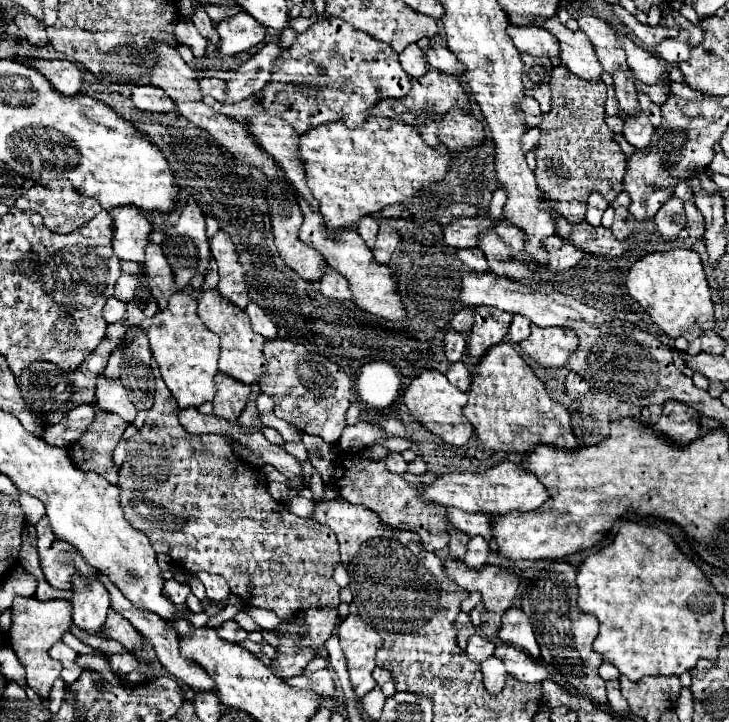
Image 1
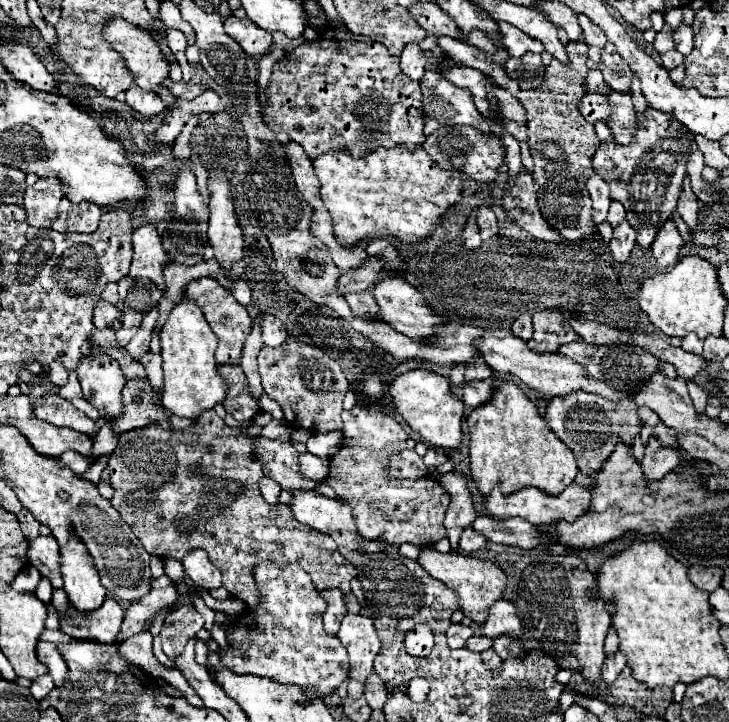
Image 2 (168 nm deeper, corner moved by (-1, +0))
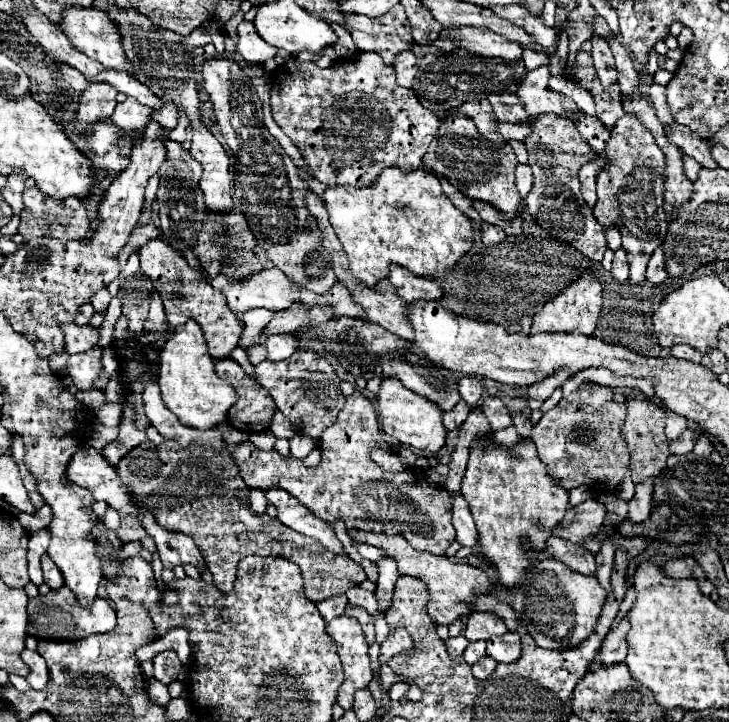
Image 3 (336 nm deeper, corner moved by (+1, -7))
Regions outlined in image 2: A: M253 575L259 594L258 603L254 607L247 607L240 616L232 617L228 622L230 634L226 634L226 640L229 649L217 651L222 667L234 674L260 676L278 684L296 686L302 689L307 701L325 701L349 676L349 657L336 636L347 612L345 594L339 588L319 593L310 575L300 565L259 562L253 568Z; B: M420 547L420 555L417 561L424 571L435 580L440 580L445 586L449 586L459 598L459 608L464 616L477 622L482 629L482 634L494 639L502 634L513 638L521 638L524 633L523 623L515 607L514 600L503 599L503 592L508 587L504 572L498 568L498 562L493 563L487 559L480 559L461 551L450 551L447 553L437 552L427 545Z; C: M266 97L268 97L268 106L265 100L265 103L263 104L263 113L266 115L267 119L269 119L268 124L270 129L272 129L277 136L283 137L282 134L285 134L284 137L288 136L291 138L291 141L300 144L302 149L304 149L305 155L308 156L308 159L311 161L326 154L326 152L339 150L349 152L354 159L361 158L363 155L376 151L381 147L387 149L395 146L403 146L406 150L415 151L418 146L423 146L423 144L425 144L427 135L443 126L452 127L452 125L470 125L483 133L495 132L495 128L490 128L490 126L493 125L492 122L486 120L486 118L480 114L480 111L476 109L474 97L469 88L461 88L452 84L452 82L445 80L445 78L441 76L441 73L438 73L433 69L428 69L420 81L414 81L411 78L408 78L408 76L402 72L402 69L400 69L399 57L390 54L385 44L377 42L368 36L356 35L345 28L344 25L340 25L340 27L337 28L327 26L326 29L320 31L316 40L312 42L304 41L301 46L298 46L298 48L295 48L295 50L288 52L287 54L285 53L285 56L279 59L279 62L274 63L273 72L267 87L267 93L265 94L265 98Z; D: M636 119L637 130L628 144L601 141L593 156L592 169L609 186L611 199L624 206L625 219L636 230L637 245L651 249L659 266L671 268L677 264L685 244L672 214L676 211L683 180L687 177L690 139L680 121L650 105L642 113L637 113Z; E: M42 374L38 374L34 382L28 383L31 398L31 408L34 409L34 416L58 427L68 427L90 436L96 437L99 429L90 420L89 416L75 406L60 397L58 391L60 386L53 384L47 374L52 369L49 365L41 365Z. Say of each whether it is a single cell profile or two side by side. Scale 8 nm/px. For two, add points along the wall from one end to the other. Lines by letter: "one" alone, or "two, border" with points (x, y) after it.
A: two, border (321, 593), (325, 605), (322, 626), (335, 635)
B: two, border (501, 598), (487, 610), (487, 616), (481, 625)
C: two, border (420, 81), (420, 104), (424, 120), (423, 131), (427, 134)
D: two, border (671, 218), (656, 232), (651, 248)
E: two, border (57, 394), (46, 393), (42, 395), (36, 401), (34, 410)

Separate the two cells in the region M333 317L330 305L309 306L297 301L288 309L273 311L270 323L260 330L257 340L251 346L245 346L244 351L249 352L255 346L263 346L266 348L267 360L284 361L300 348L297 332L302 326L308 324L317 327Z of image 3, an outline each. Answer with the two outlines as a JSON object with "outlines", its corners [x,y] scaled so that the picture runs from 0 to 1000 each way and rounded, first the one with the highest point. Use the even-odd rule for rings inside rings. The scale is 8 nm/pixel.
{"outlines":[[[[413,417],[402,420],[398,427],[374,431],[373,443],[365,453],[357,457],[353,471],[344,479],[336,479],[335,486],[342,488],[350,479],[361,479],[366,468],[374,463],[403,461],[407,463],[414,452],[421,449],[435,453],[440,447],[453,445],[457,438],[457,428],[453,422],[417,422]]],[[[390,461],[374,463],[366,468],[362,482],[366,488],[366,499],[369,500],[390,500],[398,490],[403,490],[412,482],[407,463]]]]}

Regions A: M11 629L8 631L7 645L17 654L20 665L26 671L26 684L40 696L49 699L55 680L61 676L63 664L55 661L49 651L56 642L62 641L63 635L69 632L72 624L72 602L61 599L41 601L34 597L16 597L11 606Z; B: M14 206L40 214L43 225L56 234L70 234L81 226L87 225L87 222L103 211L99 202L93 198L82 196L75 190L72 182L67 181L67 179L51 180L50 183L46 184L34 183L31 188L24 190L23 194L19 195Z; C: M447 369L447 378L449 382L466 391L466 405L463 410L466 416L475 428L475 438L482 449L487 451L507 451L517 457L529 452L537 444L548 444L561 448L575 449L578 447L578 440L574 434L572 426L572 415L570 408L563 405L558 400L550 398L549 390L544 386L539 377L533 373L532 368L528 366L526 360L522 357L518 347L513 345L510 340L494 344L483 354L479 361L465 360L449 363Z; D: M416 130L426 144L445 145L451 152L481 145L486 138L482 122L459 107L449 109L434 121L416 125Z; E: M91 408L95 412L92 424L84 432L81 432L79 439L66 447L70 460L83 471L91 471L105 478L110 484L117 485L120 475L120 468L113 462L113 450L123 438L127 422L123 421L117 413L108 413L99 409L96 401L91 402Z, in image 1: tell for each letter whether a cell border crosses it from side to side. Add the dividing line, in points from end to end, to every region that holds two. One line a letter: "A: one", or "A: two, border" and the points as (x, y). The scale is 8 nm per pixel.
A: one
B: one
C: two, border (465, 361), (470, 375), (467, 391)
D: one
E: one

